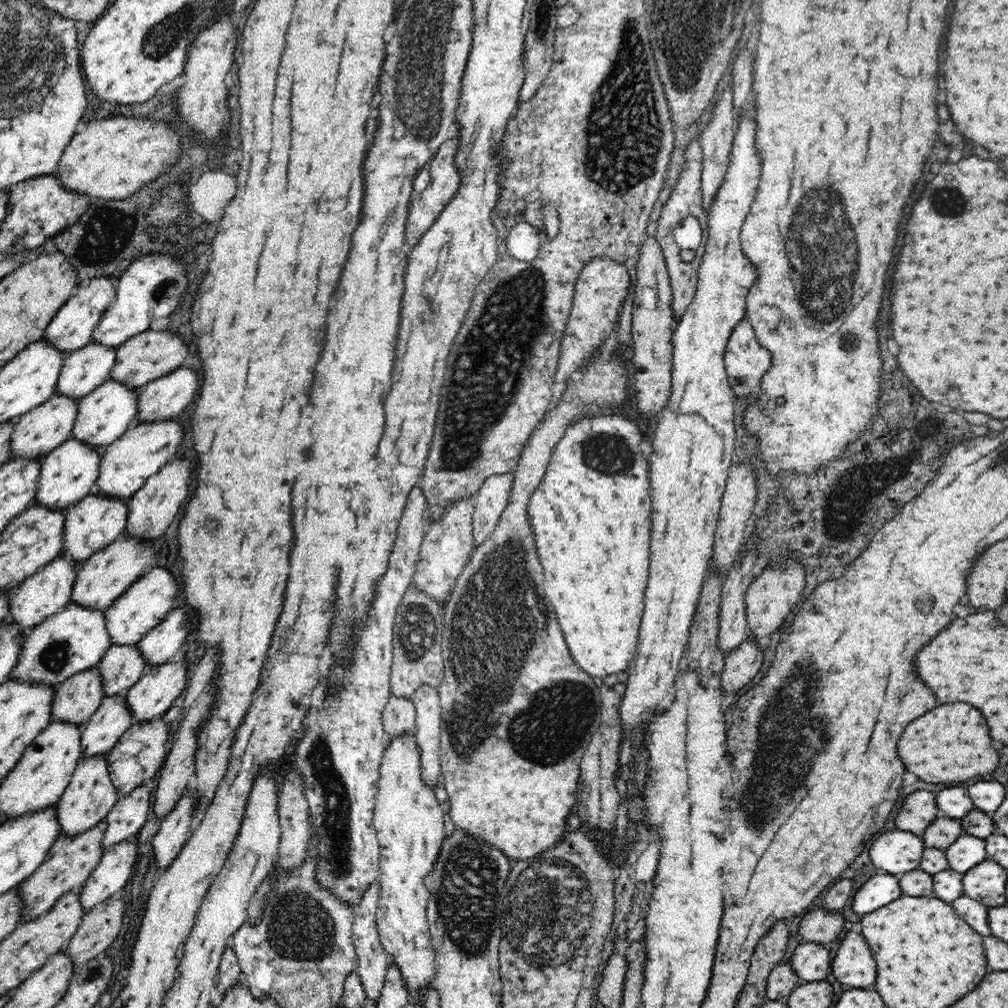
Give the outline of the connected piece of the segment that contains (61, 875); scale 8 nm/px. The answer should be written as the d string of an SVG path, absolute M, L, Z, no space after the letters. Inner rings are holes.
M100 821L81 833L73 835L61 833L43 864L40 864L38 869L20 884L20 893L25 901L22 922L43 916L65 892L80 891L83 888L90 874L104 857L103 841L106 828L108 821Z

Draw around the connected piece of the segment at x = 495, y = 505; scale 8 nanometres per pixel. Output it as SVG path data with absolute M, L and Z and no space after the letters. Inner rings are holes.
M511 473L490 476L481 484L479 492L473 497L473 543L475 547L494 532L500 515L508 505L510 487L513 475Z

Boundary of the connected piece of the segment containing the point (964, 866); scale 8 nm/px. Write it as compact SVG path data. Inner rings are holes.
M966 832L945 853L950 869L962 874L989 859L985 840Z

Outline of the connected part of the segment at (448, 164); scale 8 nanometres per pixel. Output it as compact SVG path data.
M460 131L440 144L434 158L428 162L429 185L422 192L411 195L405 220L405 244L408 249L422 238L422 235L438 220L440 212L448 206L448 202L460 192L464 171L460 171L460 165L457 162L458 148L460 148Z

